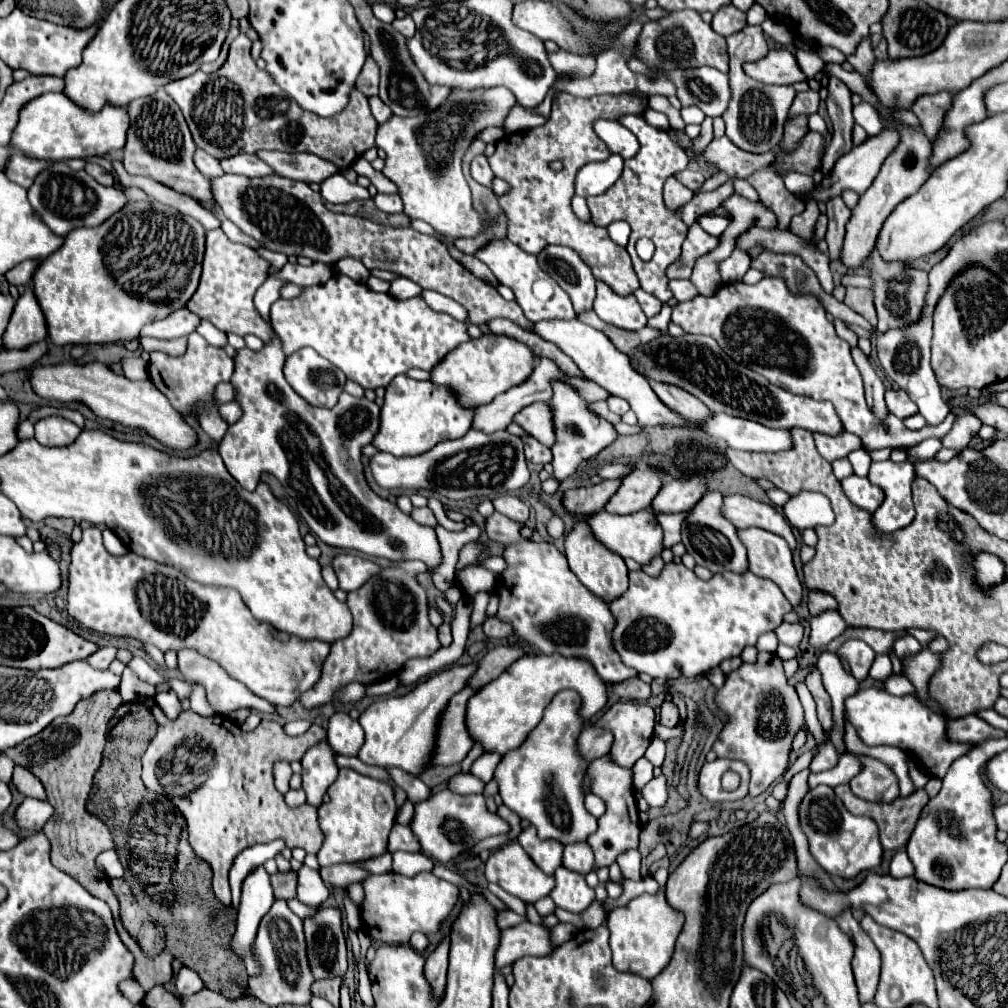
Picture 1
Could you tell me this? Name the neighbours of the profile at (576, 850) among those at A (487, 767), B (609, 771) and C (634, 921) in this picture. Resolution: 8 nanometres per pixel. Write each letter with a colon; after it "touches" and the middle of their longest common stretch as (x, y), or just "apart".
A: apart
B: touches (593, 854)
C: apart

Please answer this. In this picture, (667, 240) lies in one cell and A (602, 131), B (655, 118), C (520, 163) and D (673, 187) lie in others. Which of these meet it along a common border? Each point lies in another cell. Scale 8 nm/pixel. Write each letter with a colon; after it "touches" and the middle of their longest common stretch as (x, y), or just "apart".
A: touches (636, 139)
B: touches (652, 125)
C: touches (633, 266)
D: touches (662, 195)

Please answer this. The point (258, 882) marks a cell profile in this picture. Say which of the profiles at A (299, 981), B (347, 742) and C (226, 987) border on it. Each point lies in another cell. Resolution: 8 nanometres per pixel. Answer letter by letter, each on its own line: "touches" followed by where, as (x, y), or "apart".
A: touches (255, 939)
B: apart
C: touches (233, 951)

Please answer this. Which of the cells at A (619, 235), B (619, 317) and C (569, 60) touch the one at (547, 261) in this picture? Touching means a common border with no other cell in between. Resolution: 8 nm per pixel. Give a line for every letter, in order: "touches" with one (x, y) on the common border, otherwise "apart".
A: apart
B: touches (595, 294)
C: apart

